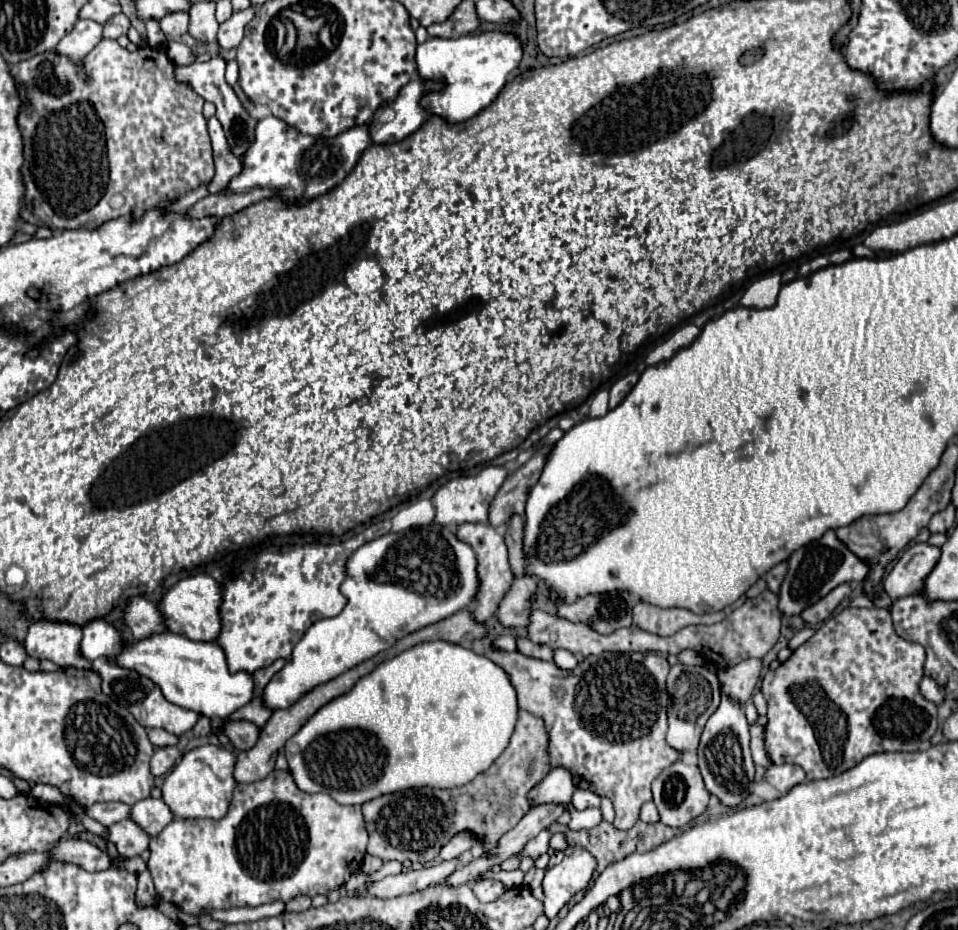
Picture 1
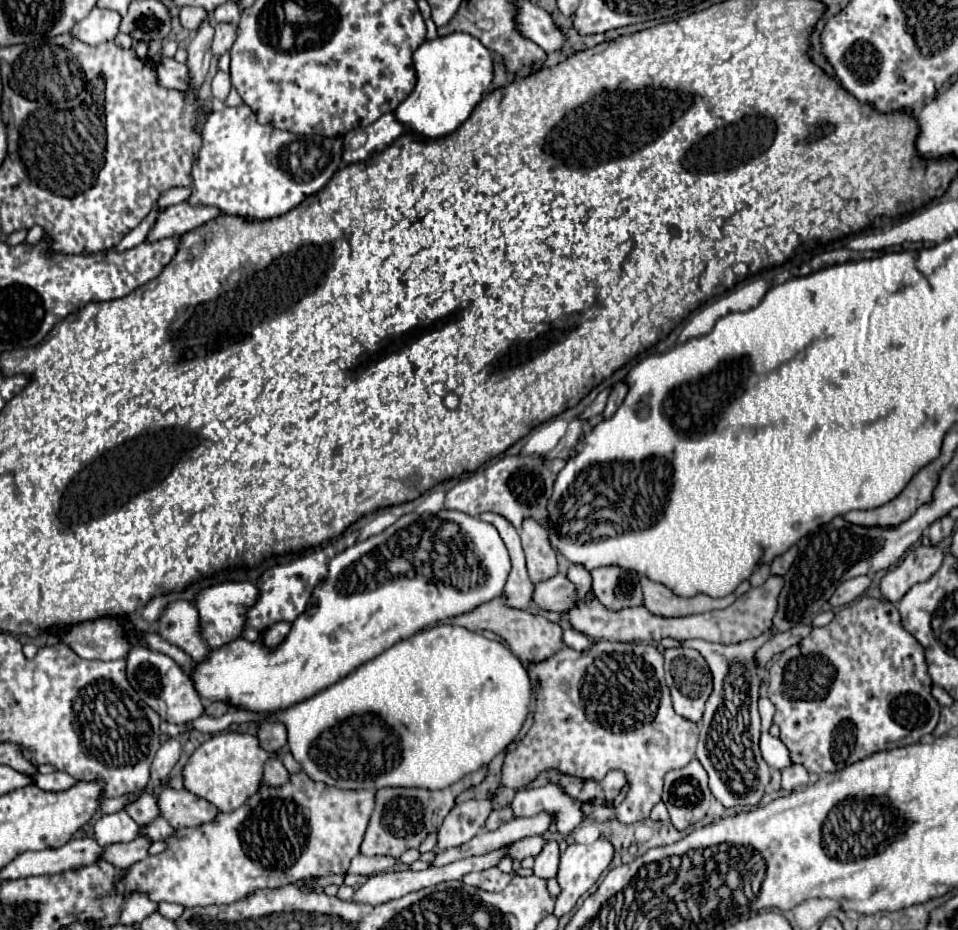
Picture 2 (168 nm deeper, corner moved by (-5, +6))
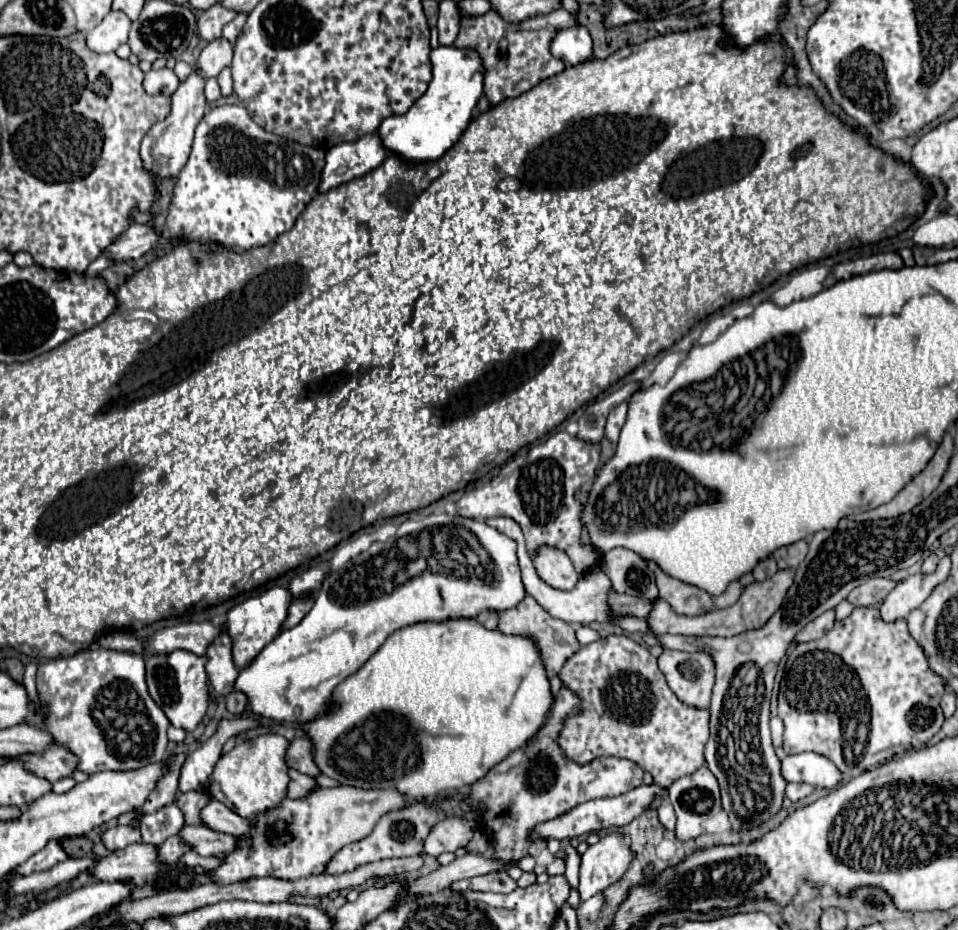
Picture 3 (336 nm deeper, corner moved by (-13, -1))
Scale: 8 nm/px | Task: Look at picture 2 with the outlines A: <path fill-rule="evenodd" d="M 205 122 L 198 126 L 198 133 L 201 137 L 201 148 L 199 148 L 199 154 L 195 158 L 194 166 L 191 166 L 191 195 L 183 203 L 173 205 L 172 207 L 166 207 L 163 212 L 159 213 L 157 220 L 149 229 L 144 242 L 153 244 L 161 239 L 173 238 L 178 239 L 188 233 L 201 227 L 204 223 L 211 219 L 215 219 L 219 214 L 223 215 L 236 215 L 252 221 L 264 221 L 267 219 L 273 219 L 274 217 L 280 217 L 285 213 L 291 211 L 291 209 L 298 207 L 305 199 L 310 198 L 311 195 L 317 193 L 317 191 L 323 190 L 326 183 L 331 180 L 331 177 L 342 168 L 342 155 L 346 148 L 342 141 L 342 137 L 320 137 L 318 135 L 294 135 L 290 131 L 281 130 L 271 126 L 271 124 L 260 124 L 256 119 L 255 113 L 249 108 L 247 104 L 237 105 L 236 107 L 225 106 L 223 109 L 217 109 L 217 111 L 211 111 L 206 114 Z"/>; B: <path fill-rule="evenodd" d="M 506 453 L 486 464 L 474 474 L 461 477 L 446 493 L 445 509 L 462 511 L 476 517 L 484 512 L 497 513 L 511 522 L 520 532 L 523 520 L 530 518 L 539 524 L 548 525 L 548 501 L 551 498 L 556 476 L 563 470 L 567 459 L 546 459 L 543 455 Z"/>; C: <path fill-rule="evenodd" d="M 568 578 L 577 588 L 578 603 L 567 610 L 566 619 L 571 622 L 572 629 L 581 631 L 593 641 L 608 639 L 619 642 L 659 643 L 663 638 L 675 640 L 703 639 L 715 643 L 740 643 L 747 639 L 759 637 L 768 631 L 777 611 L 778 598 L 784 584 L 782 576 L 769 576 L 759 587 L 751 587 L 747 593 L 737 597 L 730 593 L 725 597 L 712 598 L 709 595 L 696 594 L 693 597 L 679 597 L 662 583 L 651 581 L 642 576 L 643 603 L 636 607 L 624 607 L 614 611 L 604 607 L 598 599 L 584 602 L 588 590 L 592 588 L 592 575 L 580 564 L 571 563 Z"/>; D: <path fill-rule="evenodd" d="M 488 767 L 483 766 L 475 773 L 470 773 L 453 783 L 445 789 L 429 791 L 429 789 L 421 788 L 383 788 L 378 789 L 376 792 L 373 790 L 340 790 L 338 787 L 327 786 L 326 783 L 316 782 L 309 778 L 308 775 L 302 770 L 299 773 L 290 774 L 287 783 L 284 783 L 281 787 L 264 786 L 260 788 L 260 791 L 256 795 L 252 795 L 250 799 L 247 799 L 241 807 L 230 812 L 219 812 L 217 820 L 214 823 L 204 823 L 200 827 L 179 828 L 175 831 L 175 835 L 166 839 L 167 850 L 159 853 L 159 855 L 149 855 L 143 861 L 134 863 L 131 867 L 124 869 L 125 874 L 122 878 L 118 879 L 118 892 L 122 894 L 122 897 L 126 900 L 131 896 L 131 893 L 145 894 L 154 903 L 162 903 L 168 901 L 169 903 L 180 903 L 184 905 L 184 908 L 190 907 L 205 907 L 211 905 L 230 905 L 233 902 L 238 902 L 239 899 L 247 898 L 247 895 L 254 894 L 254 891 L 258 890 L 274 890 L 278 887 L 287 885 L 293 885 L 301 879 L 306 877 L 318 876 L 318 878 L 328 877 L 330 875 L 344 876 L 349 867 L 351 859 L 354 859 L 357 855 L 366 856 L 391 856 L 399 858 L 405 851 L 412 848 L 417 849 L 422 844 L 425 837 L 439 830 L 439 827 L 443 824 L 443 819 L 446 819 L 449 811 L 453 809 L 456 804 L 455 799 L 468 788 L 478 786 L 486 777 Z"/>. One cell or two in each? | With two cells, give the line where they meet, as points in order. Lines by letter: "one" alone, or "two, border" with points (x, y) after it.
A: two, border (185, 201), (195, 206), (214, 206), (221, 213)
B: one
C: two, border (735, 597), (731, 604), (724, 608), (706, 610), (685, 616), (654, 614), (641, 604)
D: two, border (376, 792), (374, 807), (358, 848), (360, 854)

